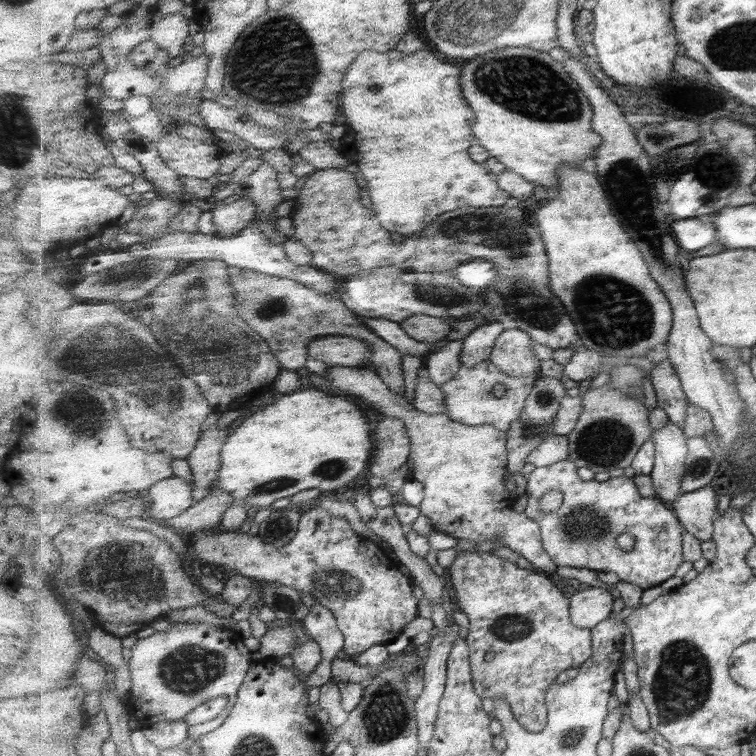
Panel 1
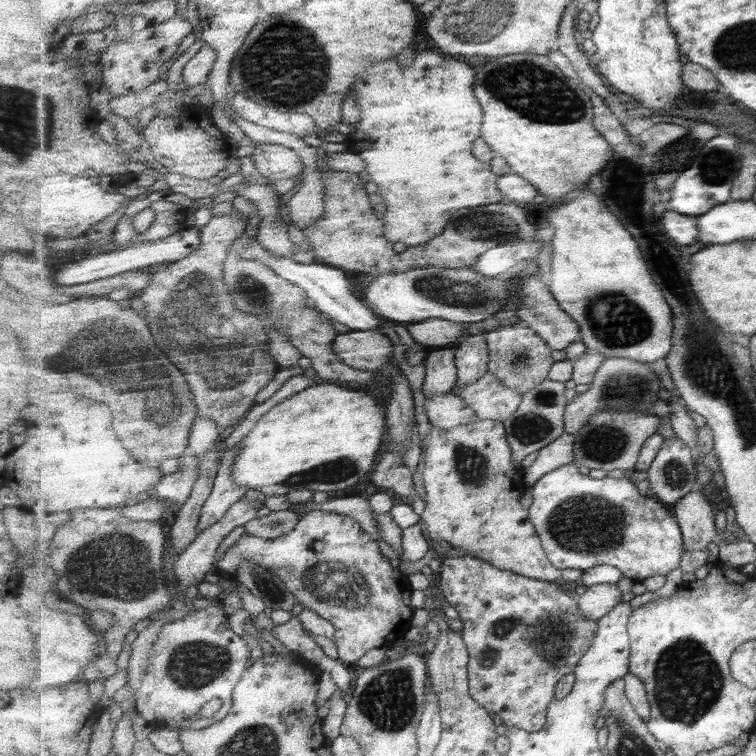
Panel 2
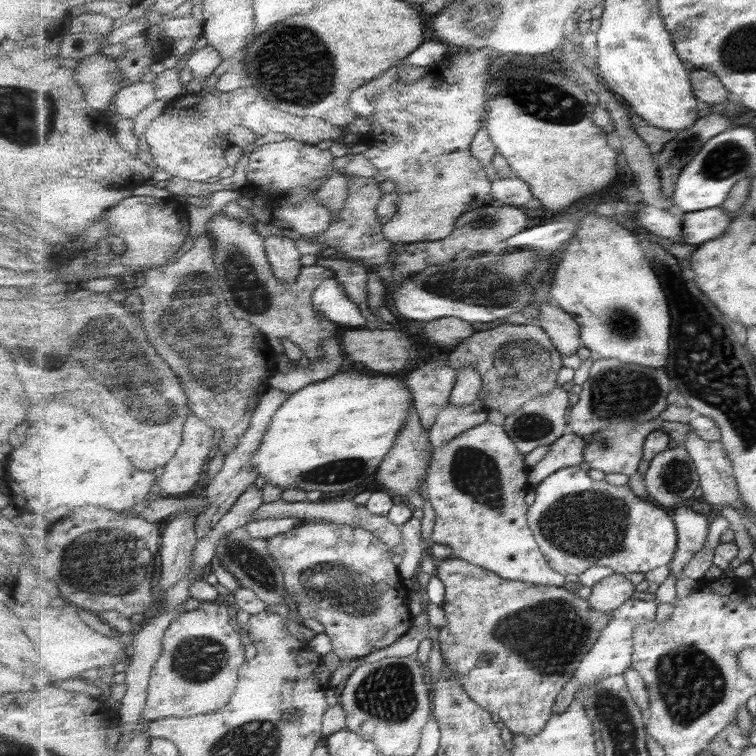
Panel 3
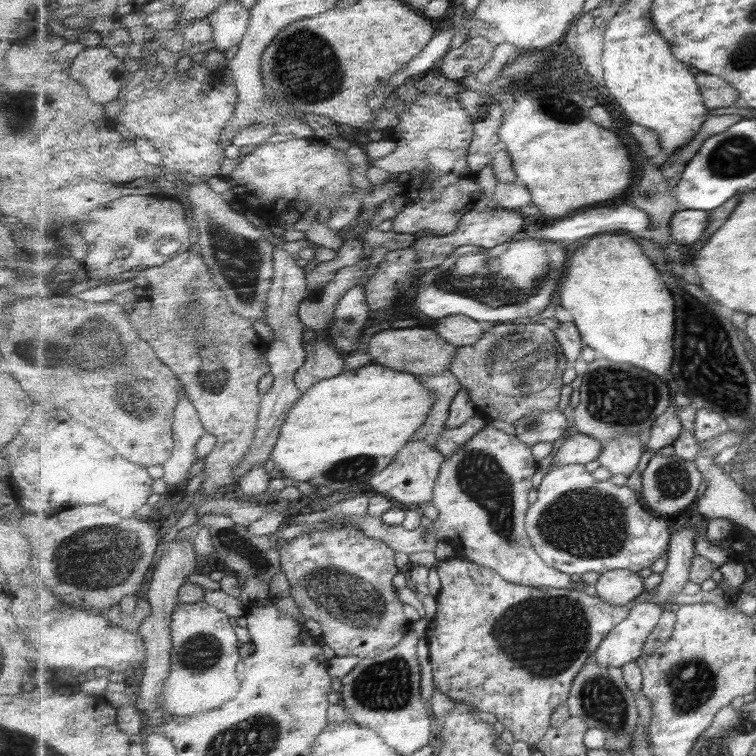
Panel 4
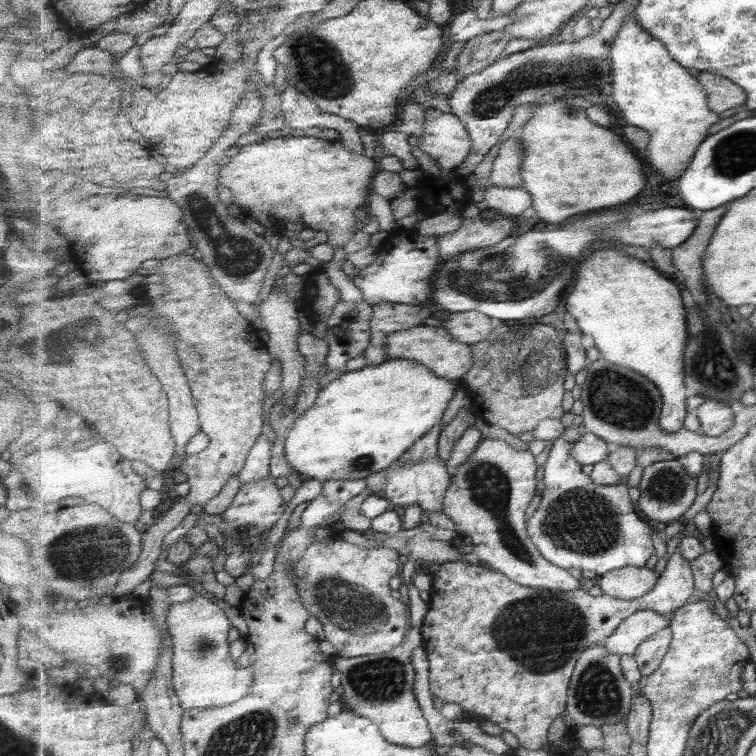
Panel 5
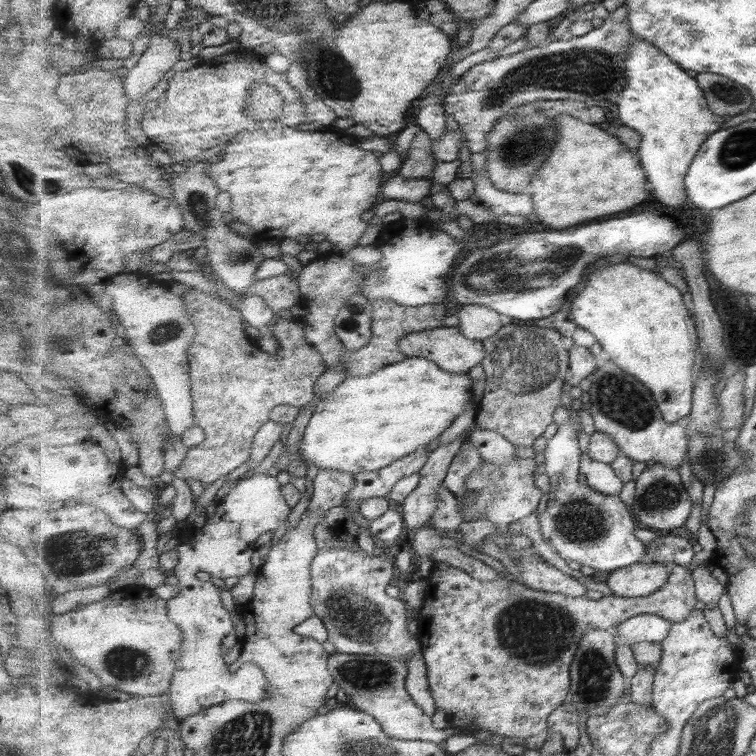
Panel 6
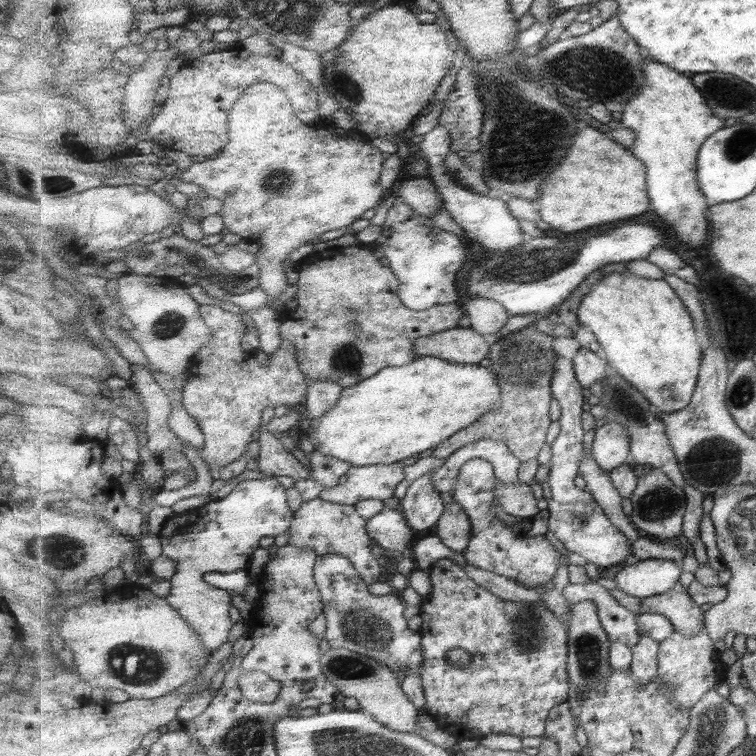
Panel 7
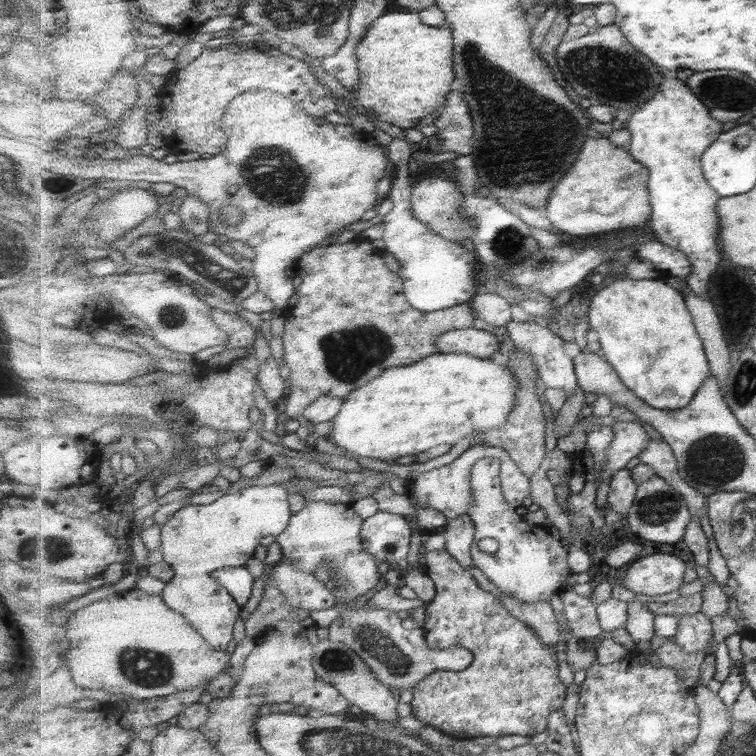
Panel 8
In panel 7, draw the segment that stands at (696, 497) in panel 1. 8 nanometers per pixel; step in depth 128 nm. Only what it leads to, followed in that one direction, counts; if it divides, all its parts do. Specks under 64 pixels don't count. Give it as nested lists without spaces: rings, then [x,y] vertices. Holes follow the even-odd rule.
[[[443,558],[437,560],[431,566],[429,576],[433,582],[433,591],[427,595],[419,606],[419,615],[422,618],[422,625],[419,629],[423,636],[422,644],[425,650],[425,662],[421,665],[421,679],[423,679],[423,687],[425,687],[425,695],[427,695],[427,714],[435,720],[439,728],[443,728],[460,739],[479,739],[490,734],[513,734],[513,736],[545,736],[545,726],[547,726],[547,716],[557,705],[563,704],[569,700],[569,671],[568,671],[568,654],[569,654],[569,620],[571,620],[571,612],[565,613],[565,617],[556,618],[553,612],[547,608],[543,601],[538,604],[516,604],[513,601],[507,601],[493,594],[493,591],[487,590],[480,583],[473,580],[466,570],[461,568],[457,562]],[[679,582],[671,591],[643,599],[640,612],[663,614],[679,633],[687,637],[697,635],[705,628],[705,612],[695,603],[687,588]],[[453,648],[463,648],[467,652],[471,652],[473,662],[469,666],[463,666],[461,670],[457,666],[451,666],[447,660],[447,652],[451,652]]]

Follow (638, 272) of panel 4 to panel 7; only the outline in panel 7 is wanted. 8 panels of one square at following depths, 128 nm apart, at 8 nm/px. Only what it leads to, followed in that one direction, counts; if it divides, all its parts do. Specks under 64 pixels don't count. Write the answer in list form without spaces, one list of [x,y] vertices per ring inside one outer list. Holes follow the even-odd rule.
[[[613,272],[595,284],[593,292],[586,294],[577,309],[579,321],[596,336],[600,346],[607,350],[606,362],[613,364],[619,375],[633,384],[656,407],[657,410],[673,414],[687,409],[700,378],[704,352],[697,342],[693,320],[688,307],[681,300],[678,292],[665,280],[653,280],[625,272]]]

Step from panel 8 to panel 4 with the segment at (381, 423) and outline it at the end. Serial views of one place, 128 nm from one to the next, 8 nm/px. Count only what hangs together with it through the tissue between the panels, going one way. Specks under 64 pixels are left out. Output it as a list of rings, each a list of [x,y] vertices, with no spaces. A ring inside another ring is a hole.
[[[370,364],[344,371],[340,376],[320,380],[289,411],[283,421],[279,440],[270,454],[274,468],[287,479],[308,482],[315,487],[325,486],[331,491],[345,490],[354,486],[355,470],[357,483],[367,483],[375,474],[385,471],[394,462],[397,453],[415,438],[435,406],[433,394],[417,375],[408,371],[392,370],[391,367]]]

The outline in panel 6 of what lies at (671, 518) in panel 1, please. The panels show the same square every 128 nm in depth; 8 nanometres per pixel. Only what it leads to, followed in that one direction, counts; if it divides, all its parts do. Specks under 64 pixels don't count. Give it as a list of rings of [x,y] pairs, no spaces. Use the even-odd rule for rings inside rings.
[[[566,385],[565,393],[562,397],[563,408],[569,409],[569,420],[559,426],[557,434],[547,442],[544,448],[545,464],[543,465],[543,474],[550,478],[550,489],[548,491],[548,500],[544,511],[540,514],[541,532],[547,542],[555,548],[557,554],[561,554],[567,562],[579,562],[583,566],[589,566],[601,572],[610,572],[627,568],[631,565],[650,562],[648,560],[648,546],[640,538],[637,538],[635,529],[635,516],[633,516],[631,506],[627,506],[619,495],[606,495],[601,491],[593,489],[592,486],[581,484],[579,482],[580,467],[582,464],[583,449],[577,440],[577,431],[583,431],[578,410],[571,409],[571,396],[566,391],[569,389]]]

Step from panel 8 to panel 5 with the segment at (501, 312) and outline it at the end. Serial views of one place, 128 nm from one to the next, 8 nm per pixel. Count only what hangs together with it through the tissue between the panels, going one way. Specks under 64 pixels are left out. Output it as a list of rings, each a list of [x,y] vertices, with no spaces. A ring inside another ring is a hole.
[[[477,310],[450,314],[445,320],[445,328],[456,340],[464,344],[474,345],[488,340],[497,326],[495,320]]]

